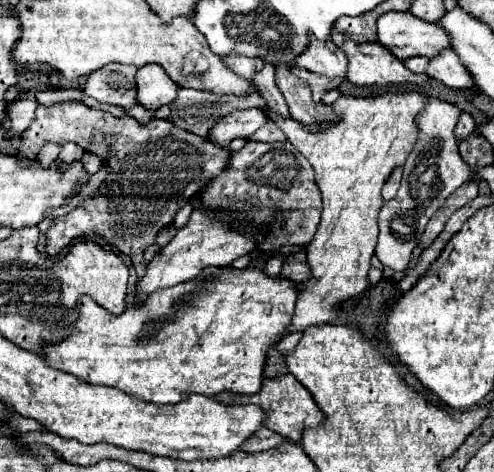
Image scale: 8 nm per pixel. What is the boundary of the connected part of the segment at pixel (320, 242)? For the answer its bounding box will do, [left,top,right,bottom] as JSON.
[268,91,426,331]

